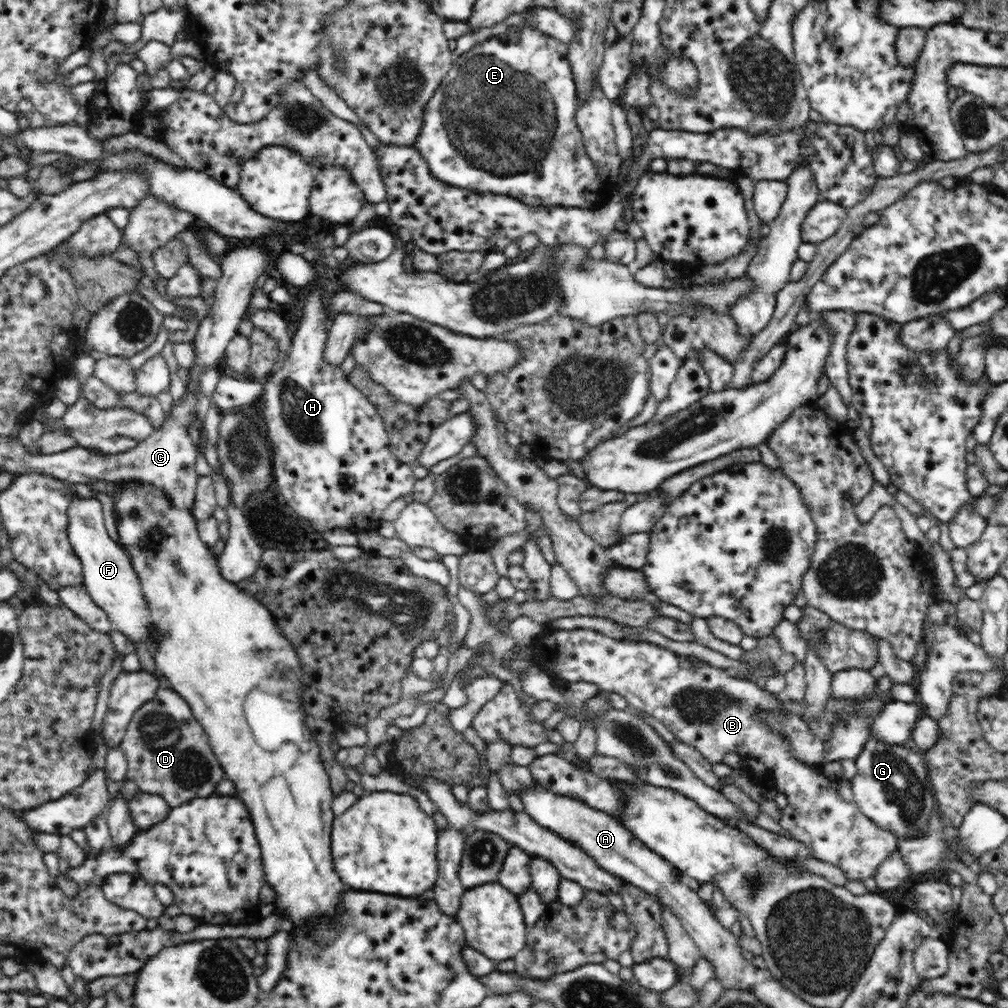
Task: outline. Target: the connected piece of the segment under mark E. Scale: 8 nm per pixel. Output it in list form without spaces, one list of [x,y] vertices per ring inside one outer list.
[[[510,26],[507,30],[504,40],[500,37],[491,37],[483,40],[477,46],[461,56],[454,57],[454,64],[446,76],[441,80],[433,95],[425,104],[424,124],[421,124],[420,134],[415,138],[415,150],[419,152],[420,159],[427,164],[429,174],[449,186],[455,188],[465,188],[477,194],[506,194],[512,199],[518,199],[529,207],[564,207],[564,208],[583,208],[583,210],[594,211],[601,208],[604,202],[612,196],[608,192],[614,190],[614,186],[610,184],[610,180],[604,180],[600,175],[600,167],[596,167],[592,156],[586,152],[583,134],[579,130],[577,121],[575,120],[575,104],[576,100],[576,84],[573,81],[573,74],[568,57],[568,45],[540,33],[534,27],[526,26]]]

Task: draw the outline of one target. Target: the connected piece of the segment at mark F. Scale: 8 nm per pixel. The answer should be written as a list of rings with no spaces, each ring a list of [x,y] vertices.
[[[76,495],[69,501],[68,541],[80,559],[83,583],[94,603],[108,614],[117,633],[128,635],[134,645],[142,641],[152,646],[152,632],[155,632],[155,627],[148,627],[149,608],[144,592],[140,590],[128,553],[108,536],[102,513],[102,504],[95,498],[79,498]]]

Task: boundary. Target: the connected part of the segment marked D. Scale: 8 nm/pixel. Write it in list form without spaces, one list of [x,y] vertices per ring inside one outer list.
[[[167,686],[160,688],[152,700],[135,712],[120,748],[128,763],[125,779],[134,780],[142,792],[162,795],[170,808],[194,797],[216,794],[217,782],[225,778],[212,754],[208,735],[193,718],[189,704]]]

